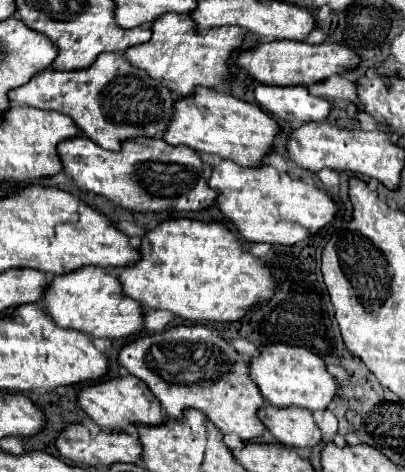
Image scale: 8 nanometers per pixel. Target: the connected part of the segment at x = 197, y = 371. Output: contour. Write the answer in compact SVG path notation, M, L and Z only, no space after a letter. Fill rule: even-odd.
M201 324L169 326L159 334L137 336L119 350L119 362L129 374L139 376L153 396L161 402L165 414L181 418L183 408L201 410L223 434L237 434L249 442L265 426L257 418L257 408L265 404L257 384L249 378L247 358L239 356L217 332Z

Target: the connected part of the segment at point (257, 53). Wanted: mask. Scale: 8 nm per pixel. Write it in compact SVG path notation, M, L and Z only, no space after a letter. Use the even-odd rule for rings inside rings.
M273 40L259 42L257 46L239 52L237 68L245 70L257 82L275 86L307 86L321 82L333 74L341 74L357 66L359 58L345 46L339 44L307 44L299 40Z

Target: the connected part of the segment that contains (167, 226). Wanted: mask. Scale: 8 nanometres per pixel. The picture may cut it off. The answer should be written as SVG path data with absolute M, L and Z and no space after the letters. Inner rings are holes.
M171 218L171 220L163 220L159 222L153 230L145 230L145 234L141 236L141 244L139 244L139 260L127 268L121 268L121 274L119 274L119 282L123 286L123 292L133 298L135 302L139 302L145 310L167 310L183 320L189 320L189 322L235 322L239 320L241 316L245 316L255 304L263 304L271 298L273 294L273 276L269 272L269 268L255 256L247 254L245 248L239 244L239 240L219 222L201 222L201 220L191 220L191 218Z

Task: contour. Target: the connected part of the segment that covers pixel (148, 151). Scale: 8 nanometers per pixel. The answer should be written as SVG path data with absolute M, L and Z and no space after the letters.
M75 136L59 142L57 146L59 160L63 164L63 172L73 180L79 190L95 192L105 196L107 200L137 212L163 212L163 210L179 210L179 212L199 212L215 202L215 192L207 186L209 168L201 162L195 150L187 146L171 146L161 138L127 138L121 142L119 150L105 150L87 140L85 136Z

